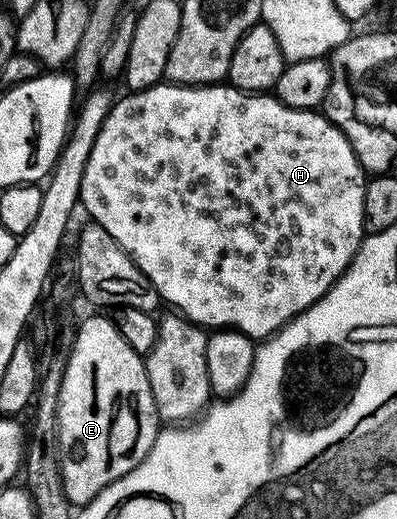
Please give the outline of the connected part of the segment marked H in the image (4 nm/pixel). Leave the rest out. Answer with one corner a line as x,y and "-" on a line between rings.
162,82
153,84
145,88
142,92
130,91
129,96
125,96
116,101
116,110
109,112
91,146
91,154
87,158
87,164
83,170
83,182
81,183
80,207
86,208
90,212
92,223
98,224
103,230
107,230
112,238
125,253
133,259
136,271
141,272
147,279
153,280
153,288
169,304
174,304
176,311
180,313
190,324
198,325
205,330
236,330
248,336
254,342
260,342
266,336
273,335
284,326
288,320
298,316
305,308
310,308
317,300
321,300
333,289
333,284
345,271
349,269
353,262
353,256
361,247
362,240
367,235
367,221
365,218
365,186
367,183
367,173
357,160
357,155
353,153
353,147
349,145
349,139
342,134
336,126
327,119
320,111
306,110
304,108
289,108
284,99
273,97
273,94
254,94
252,92
240,92
228,82
214,82
212,84
198,84
190,86
178,84
176,82

